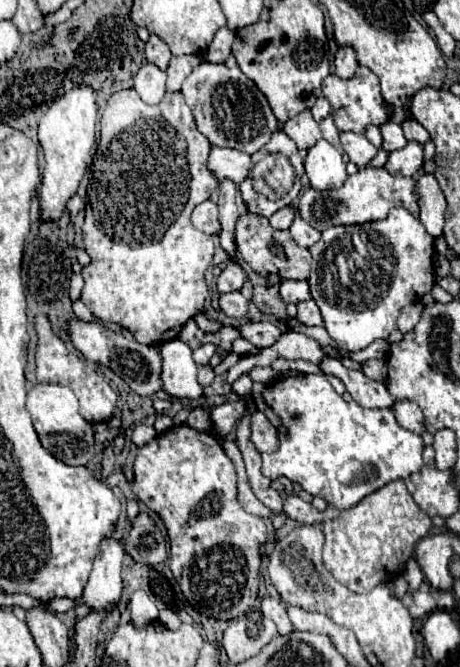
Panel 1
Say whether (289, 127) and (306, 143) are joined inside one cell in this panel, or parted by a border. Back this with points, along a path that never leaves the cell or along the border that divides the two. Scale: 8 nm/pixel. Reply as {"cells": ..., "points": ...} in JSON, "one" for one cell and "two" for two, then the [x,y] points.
{"cells":"one","points":[[299,136]]}

